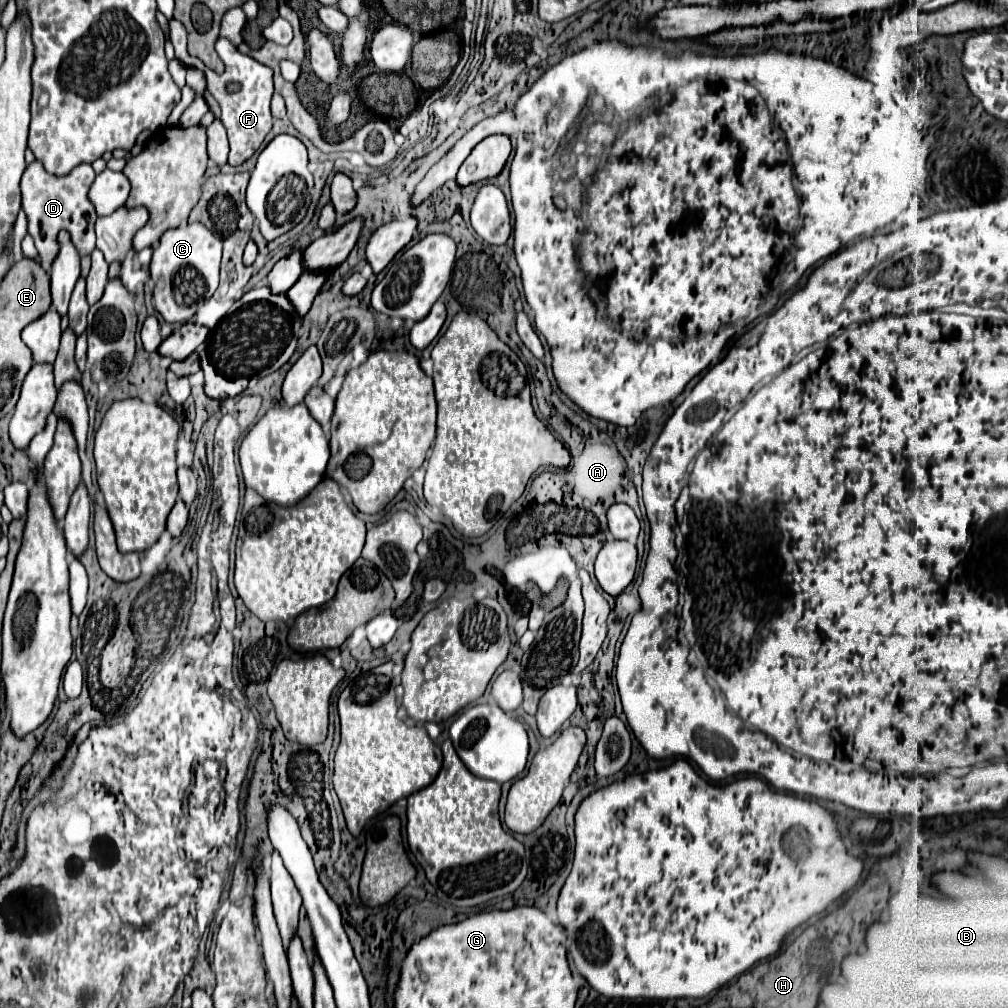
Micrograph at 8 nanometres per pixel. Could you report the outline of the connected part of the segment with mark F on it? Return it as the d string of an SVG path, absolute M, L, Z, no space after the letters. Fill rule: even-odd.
M176 19L170 21L170 39L172 39L174 51L176 51L176 59L180 59L188 67L196 67L196 69L204 71L206 81L208 81L208 91L214 95L214 99L222 107L222 123L228 131L228 141L230 141L228 163L234 165L234 167L242 165L246 159L250 159L260 149L264 137L272 129L272 115L270 115L270 97L274 93L272 69L254 61L248 55L242 55L228 39L220 37L220 39L216 39L216 51L218 51L220 59L224 61L226 71L222 75L218 75L212 69L208 69L200 59L196 59L188 53L188 49L186 49L186 45L188 45L186 27ZM226 83L240 83L240 89L238 91L228 91Z

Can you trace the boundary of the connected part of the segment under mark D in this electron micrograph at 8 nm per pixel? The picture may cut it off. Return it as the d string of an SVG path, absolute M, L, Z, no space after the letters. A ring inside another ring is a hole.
M34 159L22 175L22 207L28 215L28 233L34 237L38 253L40 253L40 263L46 271L50 271L50 265L58 253L58 241L56 235L60 229L68 229L72 235L72 241L78 249L80 255L92 253L94 249L94 223L96 223L96 211L94 205L88 201L88 189L94 181L96 173L90 163L80 163L74 167L68 175L58 177L52 175L44 169L42 161Z

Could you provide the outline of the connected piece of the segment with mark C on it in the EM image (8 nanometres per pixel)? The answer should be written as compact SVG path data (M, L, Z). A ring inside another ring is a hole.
M186 223L170 229L154 249L150 275L154 281L154 305L168 323L188 321L218 287L222 241L202 223ZM182 275L182 277L180 277Z

